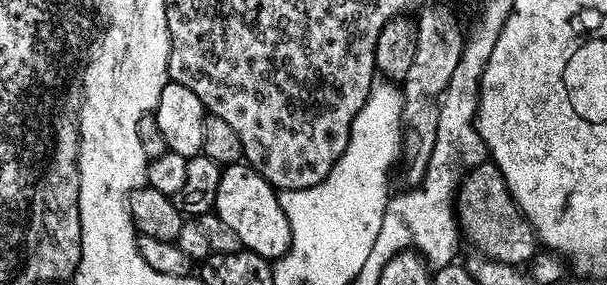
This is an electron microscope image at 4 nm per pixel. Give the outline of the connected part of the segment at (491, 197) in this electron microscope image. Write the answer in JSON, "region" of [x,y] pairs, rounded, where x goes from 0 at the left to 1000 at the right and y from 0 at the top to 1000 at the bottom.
{"region":[[[801,561],[787,582],[771,586],[764,600],[750,677],[750,754],[764,846],[768,835],[786,874],[781,881],[791,884],[797,902],[814,905],[819,919],[858,940],[878,909],[880,891],[886,888],[885,818],[878,811],[878,789],[865,768],[865,747],[858,740],[842,688],[835,660],[835,632],[829,632],[829,604],[822,604],[822,589],[811,561]]]}

